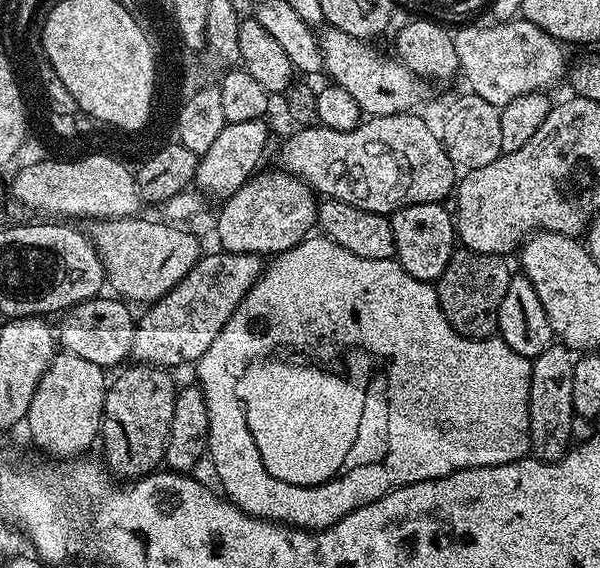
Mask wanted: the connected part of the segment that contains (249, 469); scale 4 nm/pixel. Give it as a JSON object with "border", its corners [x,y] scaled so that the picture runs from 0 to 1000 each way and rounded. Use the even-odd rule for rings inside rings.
{"border":[[[590,451],[587,458],[587,496],[583,496],[583,511],[570,511],[570,507],[557,507],[547,514],[530,514],[530,518],[517,518],[503,528],[497,528],[493,535],[487,535],[487,553],[457,553],[453,560],[447,560],[433,577],[413,581],[410,592],[400,599],[393,595],[383,606],[383,616],[377,623],[370,623],[363,630],[363,680],[360,680],[360,704],[363,704],[363,736],[347,736],[347,789],[343,794],[345,805],[353,805],[353,820],[360,826],[360,842],[367,847],[365,861],[377,871],[380,882],[388,884],[393,893],[403,901],[410,901],[418,912],[445,912],[448,919],[465,919],[482,926],[498,926],[503,923],[503,905],[477,905],[477,894],[493,894],[490,884],[483,880],[460,880],[458,859],[470,859],[475,863],[480,852],[472,845],[458,845],[447,835],[442,819],[435,815],[437,805],[430,799],[430,787],[423,778],[423,771],[417,764],[417,754],[412,752],[410,731],[405,725],[405,713],[398,708],[397,697],[390,694],[388,671],[390,653],[395,644],[422,632],[423,627],[435,625],[445,609],[467,613],[473,602],[473,588],[500,588],[505,581],[515,581],[520,588],[560,588],[570,592],[578,581],[587,581],[587,599],[603,599],[603,606],[615,609],[633,599],[637,592],[647,588],[647,606],[663,606],[663,630],[667,630],[667,665],[660,665],[660,673],[652,673],[650,690],[645,694],[647,701],[647,725],[653,732],[653,745],[647,748],[653,754],[653,799],[647,799],[647,813],[640,813],[637,820],[613,820],[613,827],[593,827],[593,835],[580,835],[580,842],[567,842],[567,849],[553,849],[553,856],[537,852],[535,856],[487,856],[487,873],[490,877],[507,877],[507,880],[523,880],[523,884],[547,884],[553,877],[567,877],[573,894],[577,894],[577,877],[600,870],[600,866],[613,866],[617,873],[617,859],[637,859],[638,870],[648,870],[653,863],[662,863],[665,856],[682,856],[692,849],[708,849],[710,845],[723,845],[737,838],[750,838],[765,827],[777,824],[797,824],[798,820],[828,820],[830,817],[843,817],[855,813],[865,806],[875,805],[882,798],[883,780],[880,775],[880,662],[883,657],[882,632],[863,627],[863,620],[852,616],[840,600],[830,592],[815,592],[805,599],[790,595],[777,588],[767,588],[753,576],[743,563],[743,556],[737,549],[737,542],[730,535],[730,521],[727,519],[727,505],[718,496],[705,496],[690,486],[683,486],[683,479],[677,479],[667,470],[667,463],[660,460],[658,452],[645,454],[643,458],[610,458],[610,451]],[[400,842],[407,849],[415,849],[420,856],[400,856]]]}

